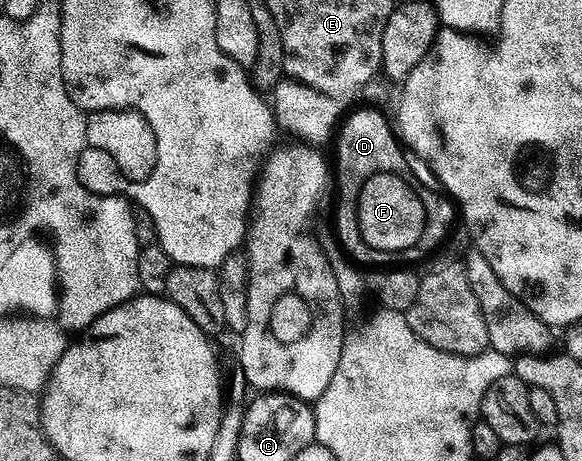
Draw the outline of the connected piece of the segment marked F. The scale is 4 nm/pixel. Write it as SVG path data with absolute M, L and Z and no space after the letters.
M397 172L372 174L362 184L358 199L358 225L362 243L378 252L406 252L418 248L420 234L424 234L424 202L420 202L418 188Z

